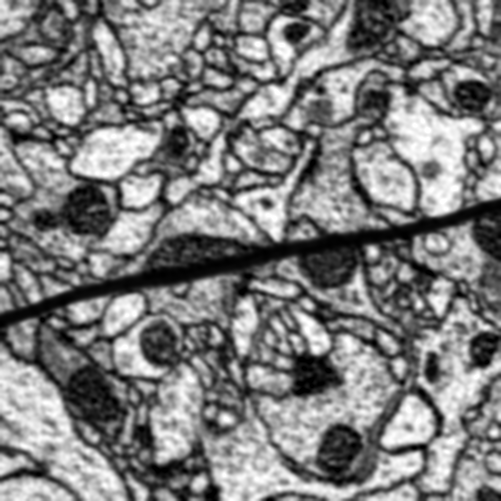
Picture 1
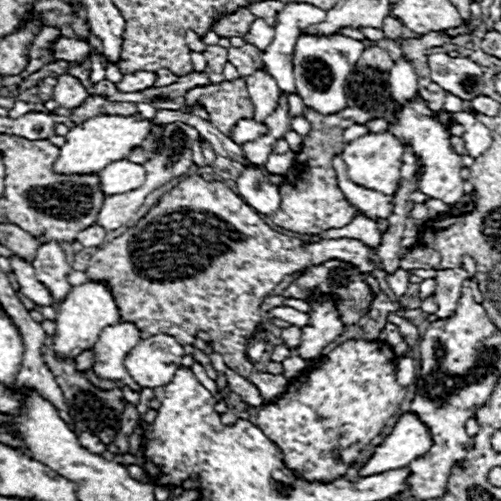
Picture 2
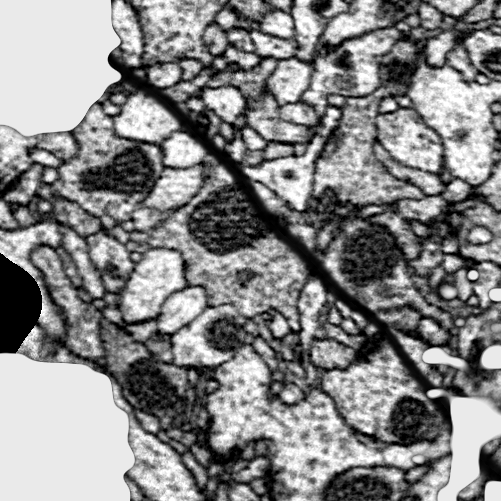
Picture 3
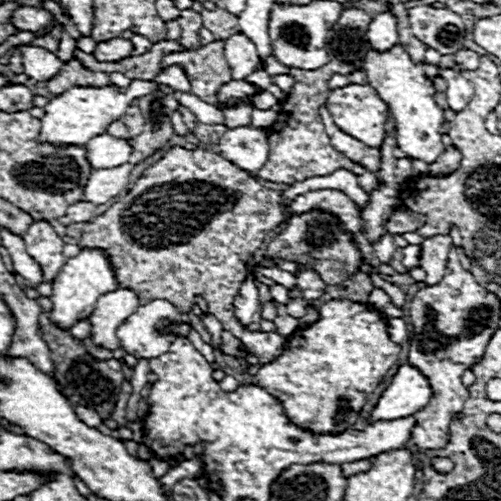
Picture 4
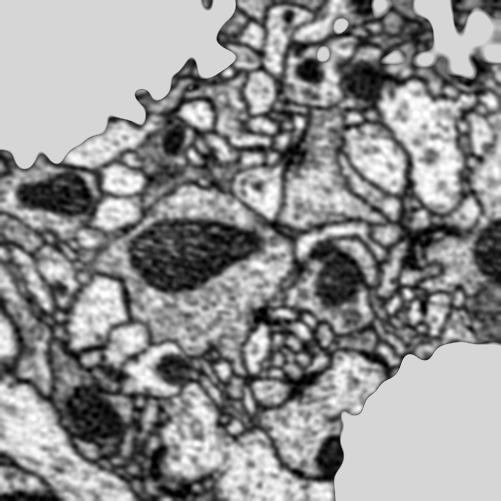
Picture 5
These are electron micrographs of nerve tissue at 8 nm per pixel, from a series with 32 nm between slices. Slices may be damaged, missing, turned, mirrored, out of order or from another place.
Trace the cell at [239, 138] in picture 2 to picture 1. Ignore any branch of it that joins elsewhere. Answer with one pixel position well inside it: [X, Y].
[286, 142]

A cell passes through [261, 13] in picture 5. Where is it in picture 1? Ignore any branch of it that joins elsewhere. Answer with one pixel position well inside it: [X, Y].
[254, 18]

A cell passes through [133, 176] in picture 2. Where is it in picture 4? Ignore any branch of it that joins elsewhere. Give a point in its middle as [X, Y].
[104, 151]

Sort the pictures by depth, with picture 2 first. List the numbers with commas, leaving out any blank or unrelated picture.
2, 4, 5, 3, 1

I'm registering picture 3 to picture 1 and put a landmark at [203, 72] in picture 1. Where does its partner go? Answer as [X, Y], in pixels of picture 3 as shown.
[225, 51]

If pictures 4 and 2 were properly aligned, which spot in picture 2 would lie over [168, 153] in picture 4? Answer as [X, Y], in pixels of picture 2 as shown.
[185, 178]

